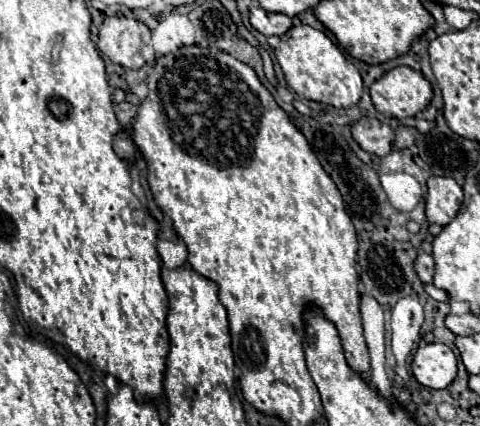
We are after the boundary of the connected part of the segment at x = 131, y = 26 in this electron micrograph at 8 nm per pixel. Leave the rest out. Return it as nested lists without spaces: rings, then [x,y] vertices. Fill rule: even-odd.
[[[126,16],[104,18],[98,50],[124,68],[142,68],[156,59],[148,26]]]

